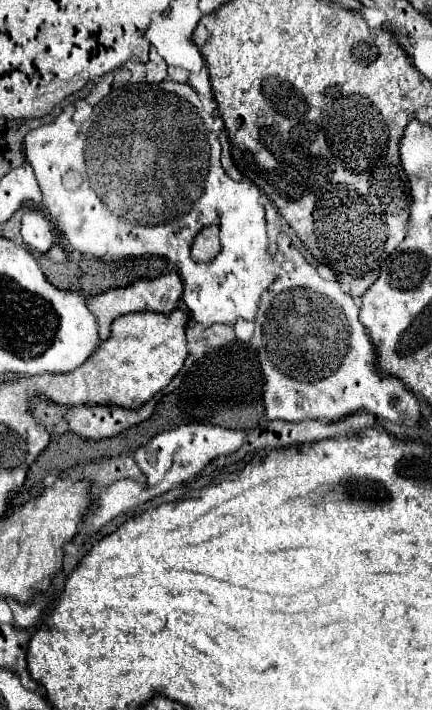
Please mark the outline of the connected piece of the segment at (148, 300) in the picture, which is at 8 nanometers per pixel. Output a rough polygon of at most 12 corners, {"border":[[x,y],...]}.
{"border":[[177,271],[89,297],[105,341],[117,317],[169,315],[183,293]]}

